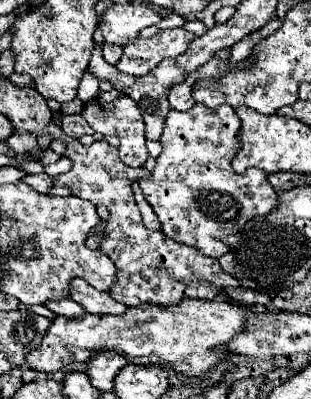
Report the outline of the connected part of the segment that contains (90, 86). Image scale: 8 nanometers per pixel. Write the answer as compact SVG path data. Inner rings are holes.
M85 73L83 79L81 79L77 97L79 97L81 101L89 101L89 99L97 97L97 89L99 89L99 81L97 81L97 77L93 77L91 73Z

